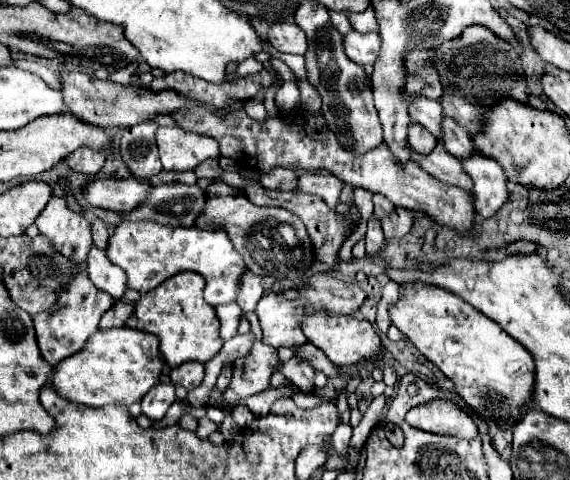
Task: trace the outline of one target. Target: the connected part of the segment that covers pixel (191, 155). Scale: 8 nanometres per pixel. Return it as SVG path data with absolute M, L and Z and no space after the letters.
M159 126L155 132L159 158L165 170L183 172L195 170L195 166L207 158L219 158L219 146L213 138L185 132L179 126L163 128Z

